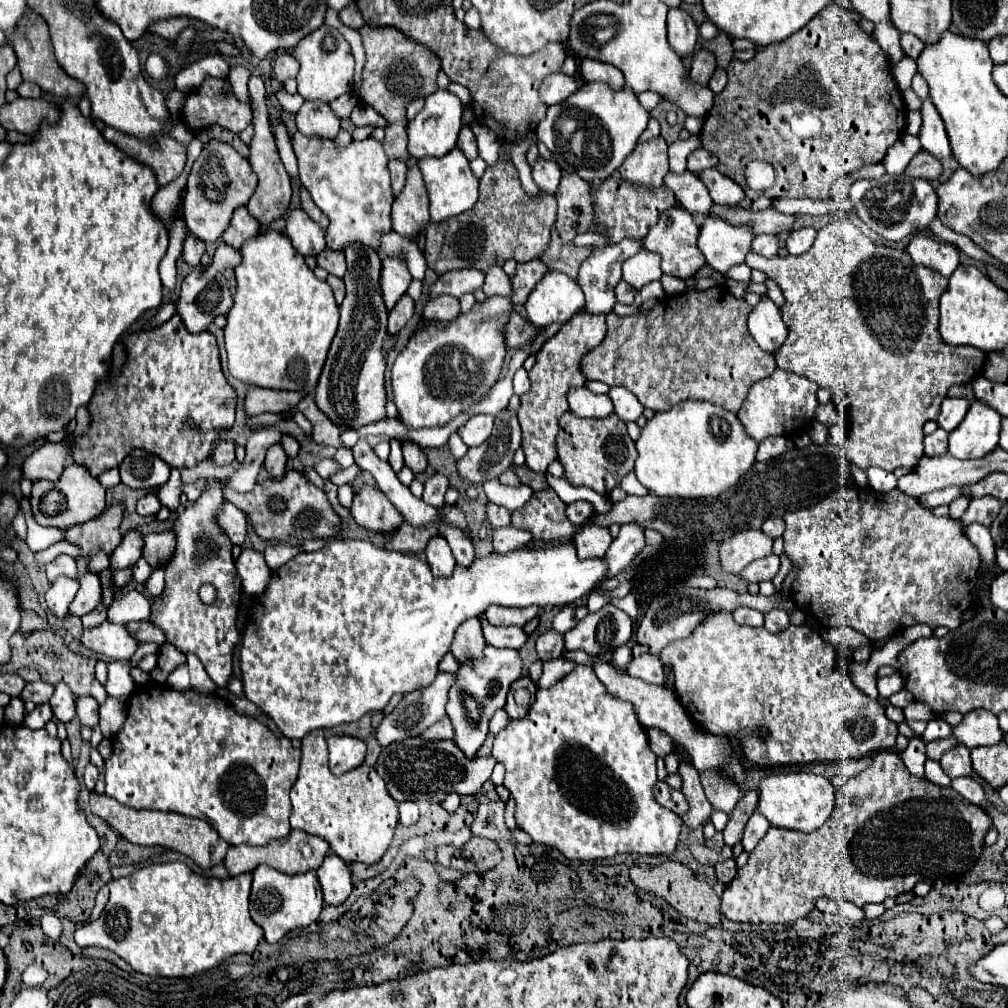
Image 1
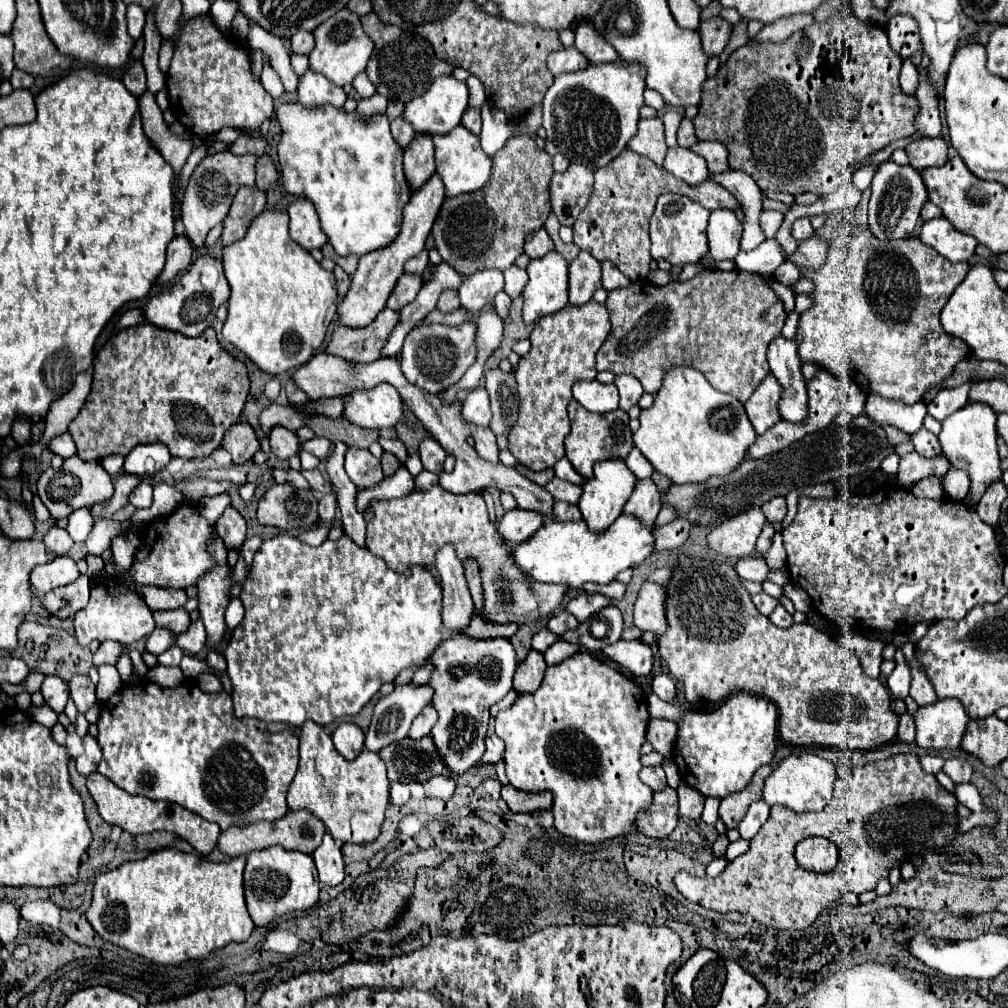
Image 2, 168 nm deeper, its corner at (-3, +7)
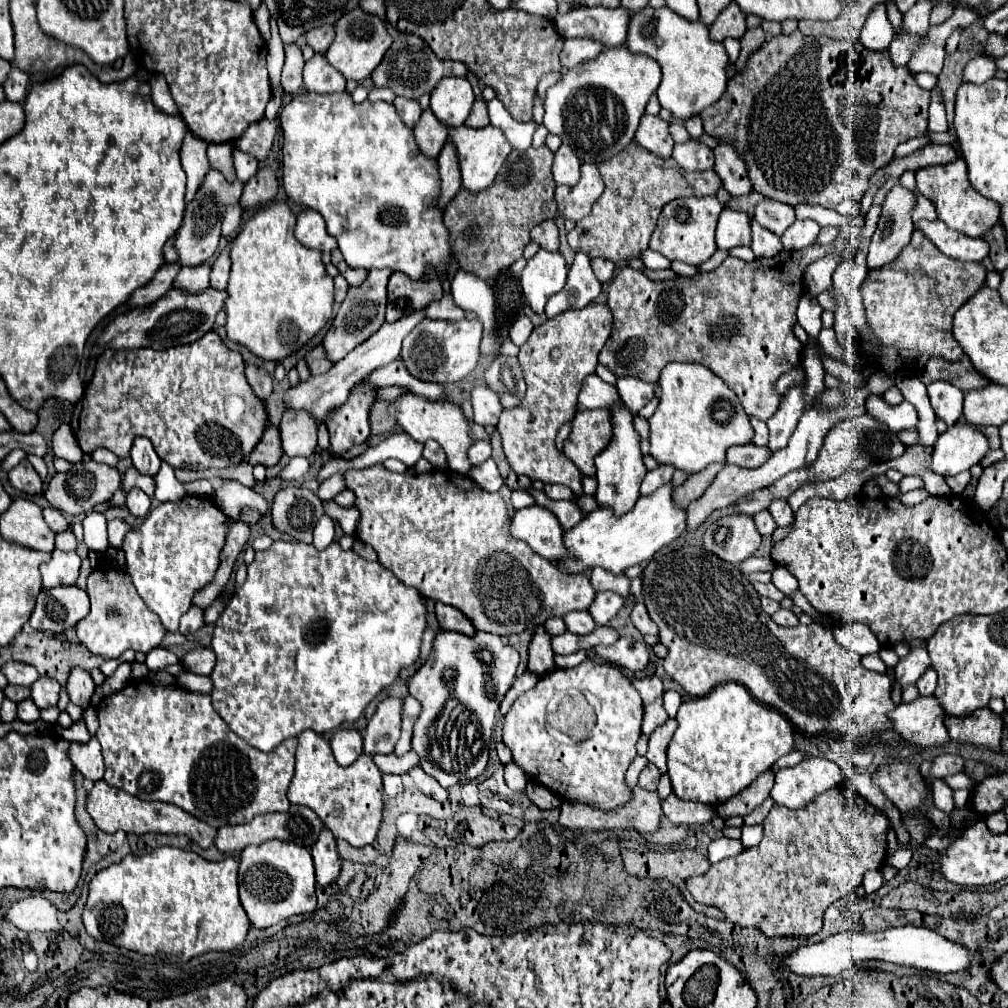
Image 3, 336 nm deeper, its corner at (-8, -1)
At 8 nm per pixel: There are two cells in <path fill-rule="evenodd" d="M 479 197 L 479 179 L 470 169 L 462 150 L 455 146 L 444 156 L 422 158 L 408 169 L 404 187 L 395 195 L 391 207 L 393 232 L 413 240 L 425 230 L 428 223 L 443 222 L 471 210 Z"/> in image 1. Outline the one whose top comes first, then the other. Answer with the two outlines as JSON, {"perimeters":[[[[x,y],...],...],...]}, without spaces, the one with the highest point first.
{"perimeters":[[[[455,146],[444,156],[422,158],[417,164],[429,194],[430,223],[443,222],[471,210],[479,197],[479,179],[470,169],[470,161],[467,160],[462,150]]],[[[417,165],[408,169],[404,187],[391,207],[393,232],[413,240],[430,223],[429,194]]]]}

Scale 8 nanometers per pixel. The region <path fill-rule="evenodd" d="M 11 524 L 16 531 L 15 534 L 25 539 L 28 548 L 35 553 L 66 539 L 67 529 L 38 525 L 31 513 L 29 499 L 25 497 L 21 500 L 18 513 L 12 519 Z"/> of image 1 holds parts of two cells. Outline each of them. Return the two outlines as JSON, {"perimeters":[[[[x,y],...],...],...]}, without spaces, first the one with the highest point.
{"perimeters":[[[[23,497],[19,504],[19,509],[25,511],[25,519],[27,522],[25,542],[32,552],[36,553],[41,550],[46,550],[49,546],[66,539],[67,529],[38,525],[38,522],[36,522],[31,513],[29,499]]],[[[18,509],[18,513],[16,513],[15,517],[12,519],[11,524],[16,531],[16,535],[19,538],[25,539],[27,536],[27,522],[25,519],[25,511]]]]}

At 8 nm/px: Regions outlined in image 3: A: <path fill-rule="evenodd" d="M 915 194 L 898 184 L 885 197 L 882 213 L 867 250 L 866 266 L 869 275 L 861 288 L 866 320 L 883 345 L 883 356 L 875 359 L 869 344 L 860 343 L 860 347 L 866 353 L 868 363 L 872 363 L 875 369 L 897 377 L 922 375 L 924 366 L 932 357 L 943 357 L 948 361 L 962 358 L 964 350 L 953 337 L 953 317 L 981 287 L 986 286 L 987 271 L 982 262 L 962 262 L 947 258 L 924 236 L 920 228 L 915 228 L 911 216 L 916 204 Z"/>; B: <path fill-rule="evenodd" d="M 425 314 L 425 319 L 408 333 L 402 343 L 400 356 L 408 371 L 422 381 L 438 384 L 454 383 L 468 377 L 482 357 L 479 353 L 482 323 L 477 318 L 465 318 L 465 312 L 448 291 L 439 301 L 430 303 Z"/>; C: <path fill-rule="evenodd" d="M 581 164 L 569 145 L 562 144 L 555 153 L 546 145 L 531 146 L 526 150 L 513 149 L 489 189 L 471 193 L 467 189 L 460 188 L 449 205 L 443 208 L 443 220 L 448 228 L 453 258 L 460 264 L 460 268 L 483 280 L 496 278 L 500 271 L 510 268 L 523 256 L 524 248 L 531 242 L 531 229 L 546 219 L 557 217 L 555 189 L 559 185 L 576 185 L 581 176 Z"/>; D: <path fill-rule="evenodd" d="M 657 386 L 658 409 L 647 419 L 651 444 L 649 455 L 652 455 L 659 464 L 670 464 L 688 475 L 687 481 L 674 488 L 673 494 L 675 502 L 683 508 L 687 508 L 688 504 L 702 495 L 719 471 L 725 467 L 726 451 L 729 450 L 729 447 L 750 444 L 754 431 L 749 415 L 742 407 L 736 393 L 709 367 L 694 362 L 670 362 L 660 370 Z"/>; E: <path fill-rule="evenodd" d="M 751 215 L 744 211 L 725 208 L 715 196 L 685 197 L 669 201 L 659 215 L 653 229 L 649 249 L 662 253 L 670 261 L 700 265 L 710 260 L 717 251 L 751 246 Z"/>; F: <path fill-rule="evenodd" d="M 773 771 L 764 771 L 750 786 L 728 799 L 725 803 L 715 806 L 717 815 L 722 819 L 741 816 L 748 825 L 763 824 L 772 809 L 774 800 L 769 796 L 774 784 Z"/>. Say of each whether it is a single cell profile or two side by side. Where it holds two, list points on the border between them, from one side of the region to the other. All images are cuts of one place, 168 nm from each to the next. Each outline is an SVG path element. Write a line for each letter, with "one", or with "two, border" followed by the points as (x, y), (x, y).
A: two, border (915, 228), (909, 241), (891, 262), (869, 272)
B: two, border (426, 316), (447, 320), (464, 318)
C: two, border (554, 153), (550, 169), (553, 181), (557, 185)
D: two, border (724, 464), (710, 463), (702, 470), (688, 476)
E: two, border (725, 208), (719, 213), (714, 230), (714, 242), (718, 248)
F: two, border (768, 795), (756, 806), (743, 817)

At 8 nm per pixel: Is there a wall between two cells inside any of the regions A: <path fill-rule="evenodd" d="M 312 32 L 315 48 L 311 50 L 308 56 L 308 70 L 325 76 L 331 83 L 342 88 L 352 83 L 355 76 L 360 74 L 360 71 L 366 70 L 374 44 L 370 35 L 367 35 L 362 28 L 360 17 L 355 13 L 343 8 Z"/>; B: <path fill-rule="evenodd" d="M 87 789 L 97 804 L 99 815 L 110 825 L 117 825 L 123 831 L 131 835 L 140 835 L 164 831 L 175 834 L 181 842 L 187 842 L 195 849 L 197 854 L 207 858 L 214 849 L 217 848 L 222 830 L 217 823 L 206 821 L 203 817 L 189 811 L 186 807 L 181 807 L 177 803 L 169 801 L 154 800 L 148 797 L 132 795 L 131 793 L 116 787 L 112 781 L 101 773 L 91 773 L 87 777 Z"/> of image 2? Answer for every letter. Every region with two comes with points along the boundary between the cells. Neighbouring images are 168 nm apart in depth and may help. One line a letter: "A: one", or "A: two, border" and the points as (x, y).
A: one
B: one

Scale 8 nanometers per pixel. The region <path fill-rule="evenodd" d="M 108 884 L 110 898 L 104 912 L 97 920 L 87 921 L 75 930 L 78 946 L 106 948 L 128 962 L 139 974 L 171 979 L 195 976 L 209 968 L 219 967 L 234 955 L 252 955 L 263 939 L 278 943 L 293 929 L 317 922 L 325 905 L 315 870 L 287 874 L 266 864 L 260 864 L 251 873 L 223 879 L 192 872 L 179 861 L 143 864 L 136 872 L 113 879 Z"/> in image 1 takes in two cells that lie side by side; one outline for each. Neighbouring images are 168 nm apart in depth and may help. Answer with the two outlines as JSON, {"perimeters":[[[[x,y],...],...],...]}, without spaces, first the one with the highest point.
{"perimeters":[[[[179,861],[143,864],[129,876],[109,881],[110,898],[104,912],[97,920],[79,925],[75,930],[75,941],[80,947],[97,946],[111,950],[142,975],[171,979],[195,976],[227,963],[234,955],[252,955],[263,940],[263,930],[250,917],[251,882],[250,872],[221,879],[192,872]]],[[[260,864],[251,873],[250,917],[255,925],[263,930],[263,939],[266,942],[278,943],[293,929],[307,927],[318,921],[325,902],[315,870],[287,874],[273,866]]]]}

